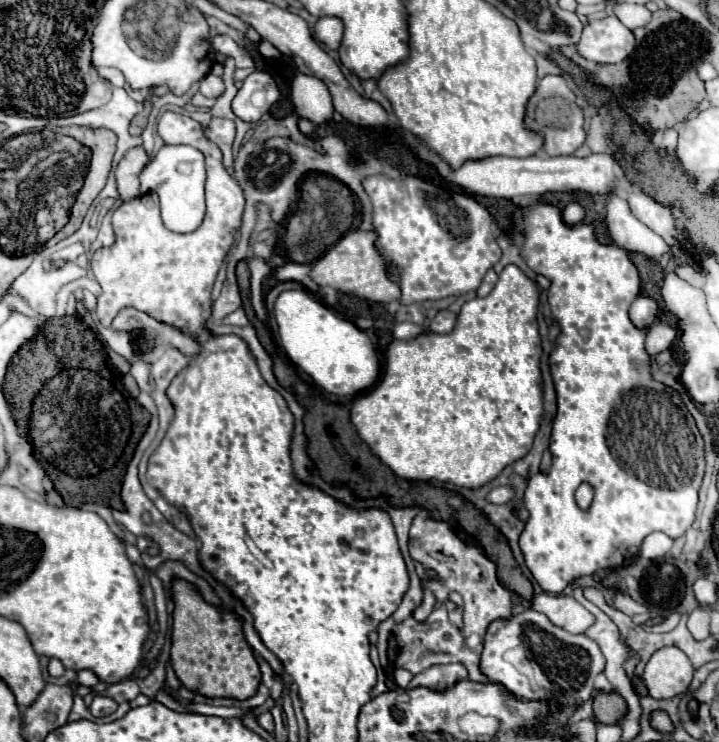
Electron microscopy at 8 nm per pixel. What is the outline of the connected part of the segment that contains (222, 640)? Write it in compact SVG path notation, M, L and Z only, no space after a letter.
M180 577L172 579L172 601L174 623L170 663L180 683L206 697L252 697L260 683L260 667L252 647L246 643L240 615L206 603L194 585Z

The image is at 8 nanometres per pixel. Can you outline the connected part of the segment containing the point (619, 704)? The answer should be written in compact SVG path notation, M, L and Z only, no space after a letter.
M598 693L594 697L594 717L606 725L618 725L628 713L626 701L618 693Z

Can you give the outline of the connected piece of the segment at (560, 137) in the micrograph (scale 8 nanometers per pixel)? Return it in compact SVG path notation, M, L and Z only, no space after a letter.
M546 75L540 79L536 95L528 101L524 123L530 131L542 135L542 149L548 155L572 155L578 147L584 145L586 139L582 109L576 105L576 95L568 87L568 79L564 75Z

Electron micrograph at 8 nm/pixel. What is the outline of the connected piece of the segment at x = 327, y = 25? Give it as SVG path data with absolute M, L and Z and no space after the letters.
M320 17L314 25L314 35L320 43L324 43L330 49L338 49L342 41L344 25L338 17Z

